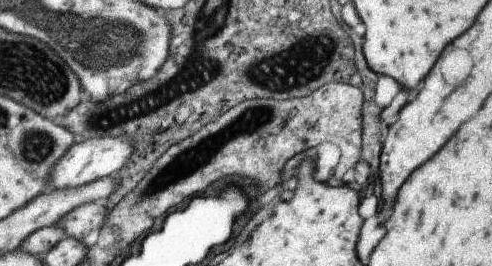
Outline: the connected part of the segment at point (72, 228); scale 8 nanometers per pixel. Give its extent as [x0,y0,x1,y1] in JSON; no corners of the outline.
[54,201,108,246]

